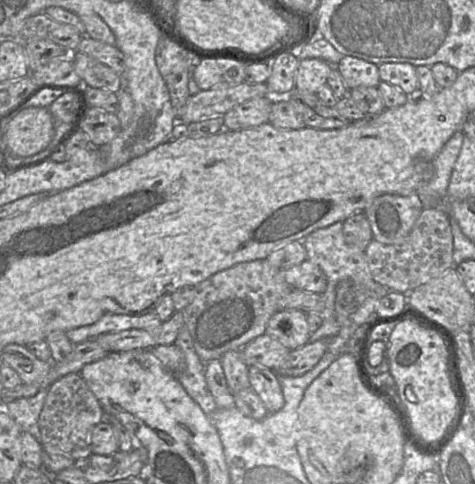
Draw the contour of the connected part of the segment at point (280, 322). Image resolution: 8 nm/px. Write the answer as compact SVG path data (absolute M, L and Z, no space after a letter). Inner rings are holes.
M281 309L268 321L266 333L279 340L290 351L308 343L311 332L307 314L300 309Z

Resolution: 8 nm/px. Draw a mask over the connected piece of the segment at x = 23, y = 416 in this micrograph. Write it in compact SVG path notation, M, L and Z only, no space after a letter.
M42 390L33 397L20 398L7 403L8 414L19 424L23 431L29 432L39 442L41 440L39 417L46 395L47 390Z

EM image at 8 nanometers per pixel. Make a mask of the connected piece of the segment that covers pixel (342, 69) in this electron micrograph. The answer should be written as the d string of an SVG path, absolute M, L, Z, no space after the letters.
M344 55L334 67L341 73L349 91L359 86L377 87L381 82L378 65L357 57Z

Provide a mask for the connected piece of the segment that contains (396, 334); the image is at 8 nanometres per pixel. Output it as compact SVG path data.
M411 320L396 323L388 341L389 373L393 376L400 403L409 416L414 431L429 445L441 446L449 438L459 415L459 402L454 388L452 365L445 342L434 331L424 329Z

